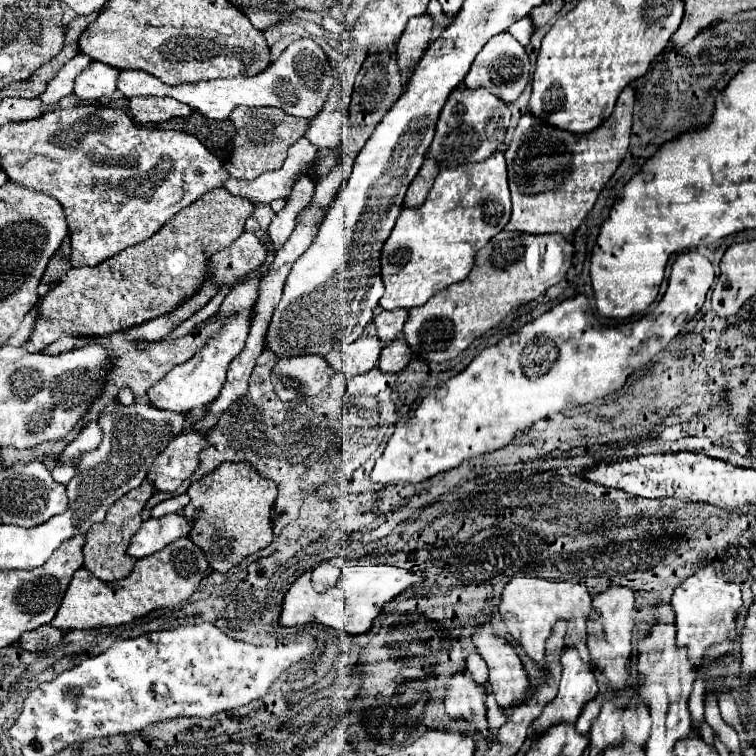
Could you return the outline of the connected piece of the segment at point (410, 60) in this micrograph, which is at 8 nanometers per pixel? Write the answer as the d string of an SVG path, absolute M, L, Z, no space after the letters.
M422 13L420 17L408 21L402 37L396 43L398 65L402 71L416 67L416 63L422 59L422 53L428 47L430 35L432 35L432 19L428 17L428 13Z

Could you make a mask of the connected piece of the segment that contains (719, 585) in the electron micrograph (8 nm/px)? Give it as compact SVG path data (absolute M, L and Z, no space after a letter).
M700 567L694 575L686 577L680 585L676 585L672 595L672 607L676 611L676 641L678 645L686 645L688 657L692 661L702 659L704 651L712 645L724 643L736 629L738 609L742 607L742 595L738 583L728 583L720 579L714 567Z

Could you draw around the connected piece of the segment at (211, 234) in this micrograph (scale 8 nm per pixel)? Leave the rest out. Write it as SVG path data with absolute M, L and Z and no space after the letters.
M218 187L176 213L150 239L124 249L96 267L70 269L66 279L54 285L40 303L40 315L24 351L40 353L62 335L88 339L110 335L170 313L204 279L214 251L226 249L240 237L252 211L254 205L250 201L230 197L224 187Z

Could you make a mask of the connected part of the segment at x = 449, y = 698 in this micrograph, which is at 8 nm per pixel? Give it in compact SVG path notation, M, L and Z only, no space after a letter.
M456 673L446 685L446 695L444 695L446 713L452 719L454 715L460 715L462 719L470 721L484 737L488 737L484 699L486 699L484 687L466 673Z

